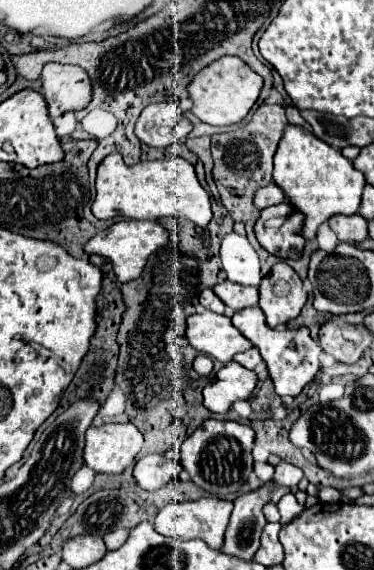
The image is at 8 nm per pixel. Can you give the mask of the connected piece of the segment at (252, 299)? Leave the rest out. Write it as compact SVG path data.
M222 281L214 287L214 293L224 301L226 307L230 307L234 311L258 305L258 289L256 287L242 287L232 281Z

